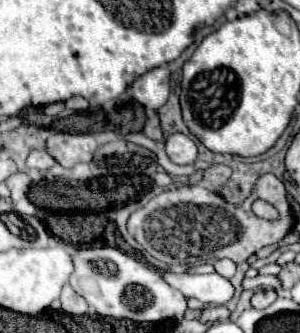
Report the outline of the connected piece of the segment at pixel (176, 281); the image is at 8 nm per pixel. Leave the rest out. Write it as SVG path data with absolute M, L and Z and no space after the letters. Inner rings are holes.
M161 273L161 277L175 289L179 289L185 297L195 297L203 303L213 303L213 305L225 305L233 297L233 285L217 275L189 275L189 273Z

